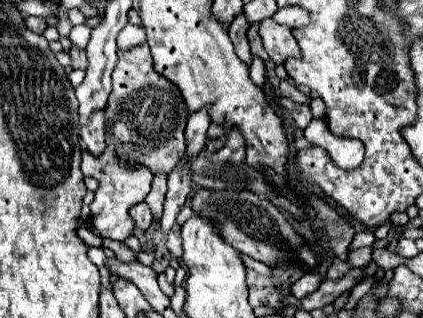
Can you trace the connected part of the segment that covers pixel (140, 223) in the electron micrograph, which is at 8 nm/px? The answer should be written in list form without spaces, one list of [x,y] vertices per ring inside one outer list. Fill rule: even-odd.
[[[147,202],[135,204],[135,206],[129,210],[129,214],[131,214],[133,222],[135,222],[135,228],[139,228],[139,230],[143,230],[143,232],[145,232],[145,230],[151,226],[151,222],[153,222],[153,216],[151,216],[151,210],[149,210]]]

